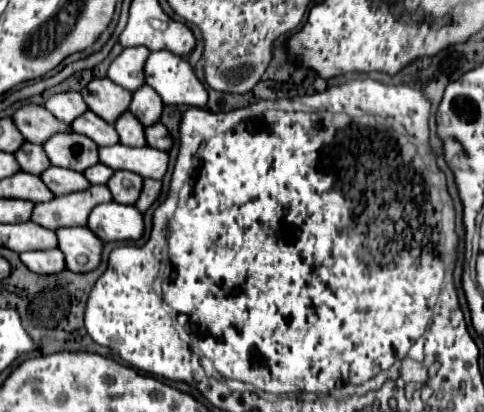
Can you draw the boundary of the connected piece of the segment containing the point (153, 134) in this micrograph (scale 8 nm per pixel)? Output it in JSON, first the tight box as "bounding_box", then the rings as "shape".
{"bounding_box":[146,123,174,151],"shape":[[[162,123],[146,127],[146,139],[148,139],[150,147],[156,147],[160,151],[170,151],[174,145],[172,137],[168,137],[168,129]]]}

